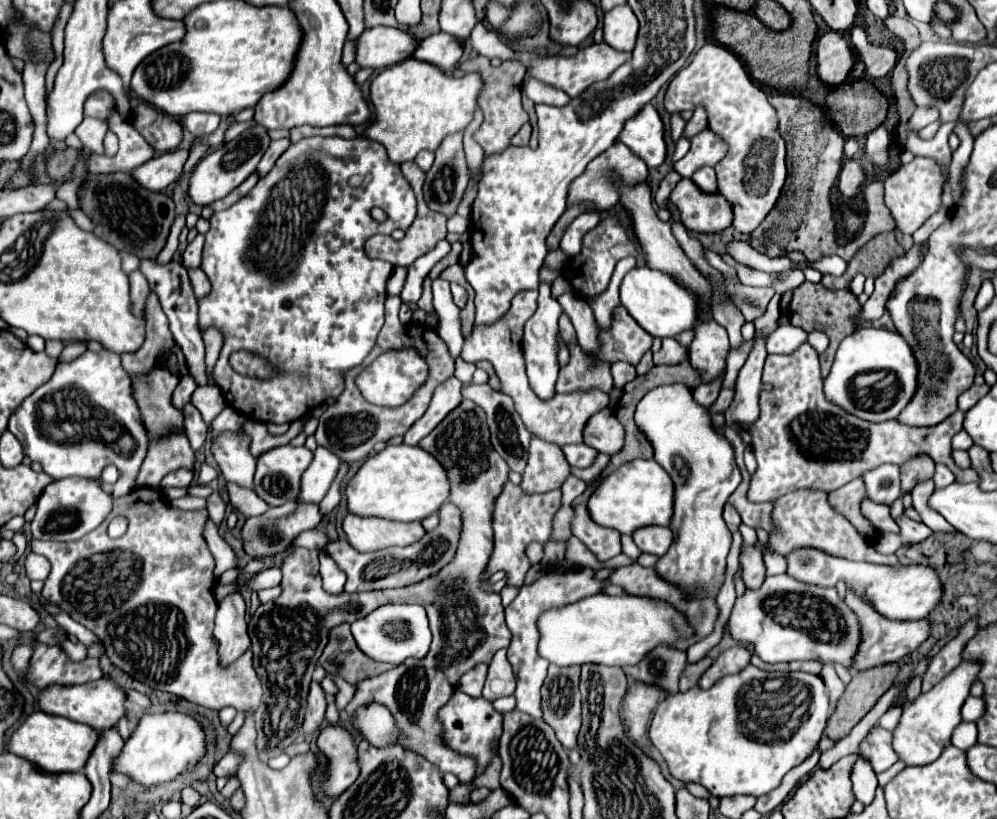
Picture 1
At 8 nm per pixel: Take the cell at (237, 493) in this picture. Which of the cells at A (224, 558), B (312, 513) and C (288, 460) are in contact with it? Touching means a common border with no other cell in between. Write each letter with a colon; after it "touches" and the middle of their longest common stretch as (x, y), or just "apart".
A: apart
B: touches (256, 515)
C: touches (260, 498)

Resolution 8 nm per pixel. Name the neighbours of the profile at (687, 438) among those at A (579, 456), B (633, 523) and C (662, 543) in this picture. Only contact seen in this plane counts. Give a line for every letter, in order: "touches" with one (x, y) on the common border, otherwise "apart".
A: apart
B: touches (673, 486)
C: touches (671, 543)

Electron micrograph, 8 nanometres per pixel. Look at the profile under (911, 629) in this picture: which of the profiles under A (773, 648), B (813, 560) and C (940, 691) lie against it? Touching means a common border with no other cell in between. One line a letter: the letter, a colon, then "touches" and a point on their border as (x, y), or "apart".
A: touches (860, 631)
B: touches (879, 612)
C: apart

